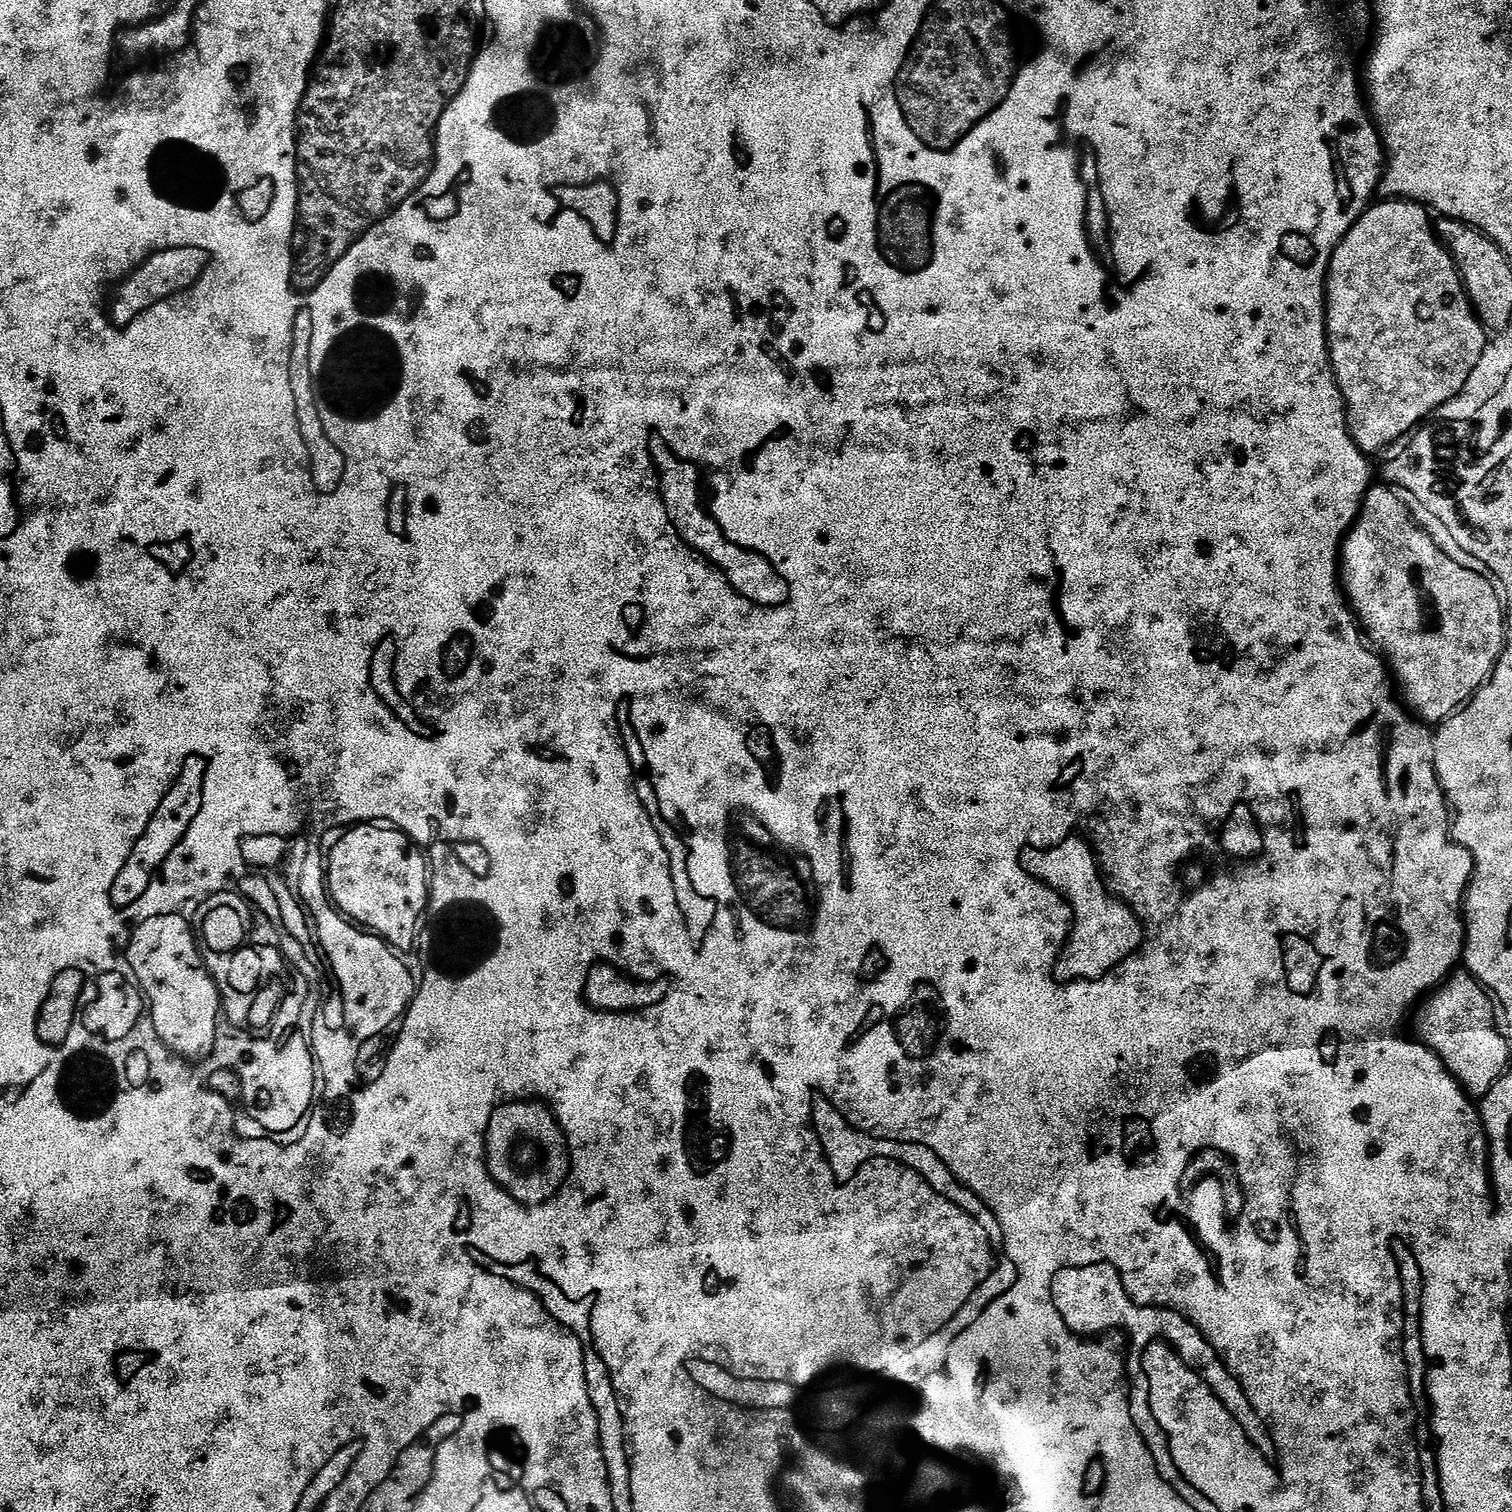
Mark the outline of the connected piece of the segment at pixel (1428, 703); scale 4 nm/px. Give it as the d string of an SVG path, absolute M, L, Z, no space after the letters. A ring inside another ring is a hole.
M1403 483L1379 484L1369 489L1359 518L1344 538L1340 558L1342 587L1367 639L1386 657L1399 699L1417 721L1436 726L1459 712L1492 676L1504 653L1506 605L1494 570L1482 566L1474 554L1460 556L1460 564L1452 560L1452 544L1440 544L1440 536L1445 535L1443 526L1428 528L1428 512L1435 512L1416 492ZM1408 522L1422 522L1424 526L1417 530Z

